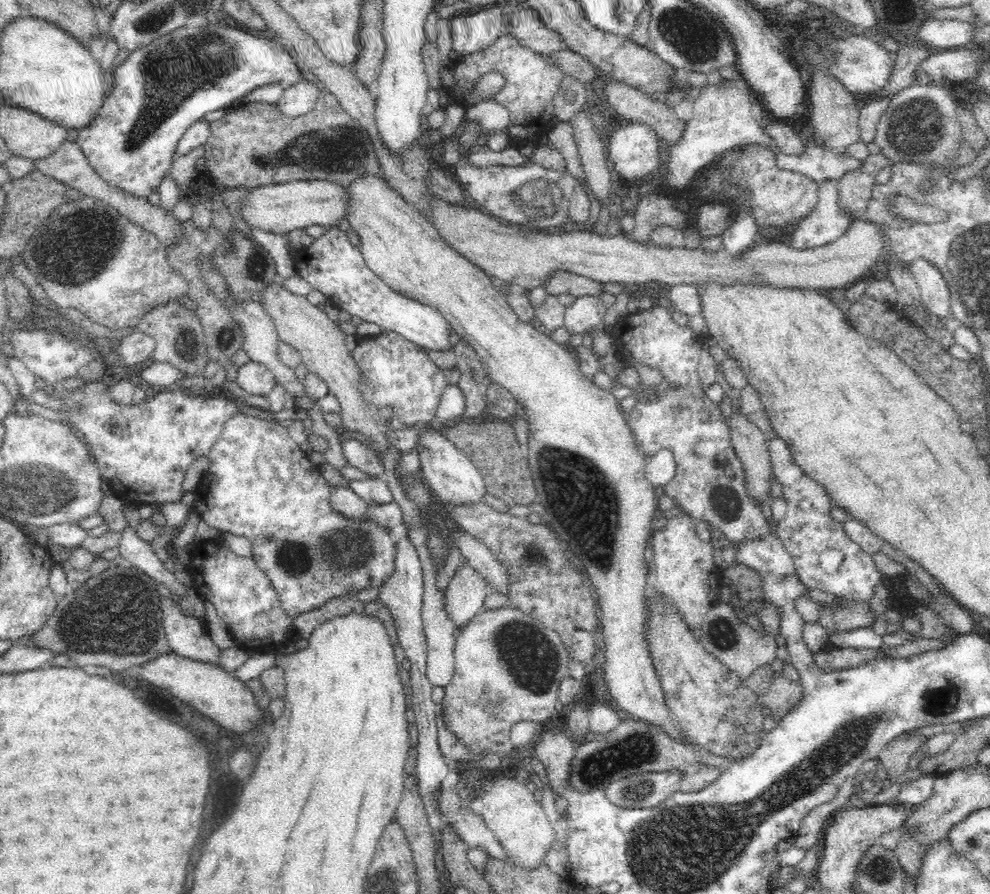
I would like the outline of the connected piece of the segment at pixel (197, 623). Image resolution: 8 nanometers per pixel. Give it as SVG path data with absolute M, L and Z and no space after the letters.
M162 595L157 596L157 604L160 604L165 637L172 652L178 656L220 667L218 660L223 651L208 636L204 614L200 618L186 616L178 603Z

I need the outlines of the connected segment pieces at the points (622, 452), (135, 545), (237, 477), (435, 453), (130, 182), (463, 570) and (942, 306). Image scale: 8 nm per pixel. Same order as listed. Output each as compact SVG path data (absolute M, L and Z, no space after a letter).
M364 174L364 176L354 179L346 187L347 192L349 192L349 201L345 218L350 223L350 226L352 226L354 232L358 235L358 238L360 238L359 247L361 248L365 265L396 292L403 294L410 300L415 300L416 302L421 302L422 304L434 307L446 319L446 321L448 321L451 330L455 331L460 338L464 339L478 353L481 364L489 373L490 379L494 383L504 386L504 388L506 388L517 399L517 402L523 411L523 416L529 425L529 454L527 458L535 482L535 487L537 488L536 501L541 505L544 504L544 509L546 509L546 512L550 514L550 516L543 517L544 523L546 524L546 520L548 520L549 527L560 536L563 543L568 542L564 544L570 544L570 548L572 548L572 550L576 552L576 556L582 560L586 572L590 574L590 580L592 580L592 584L594 584L594 590L598 592L598 598L600 598L600 602L597 602L597 604L600 606L600 610L602 610L601 629L603 630L604 640L606 640L606 668L604 668L604 680L606 681L605 685L607 685L607 689L610 690L610 694L614 698L614 702L616 702L617 708L619 708L618 710L622 715L629 714L632 719L644 720L644 722L648 722L648 724L659 726L659 728L661 728L670 738L673 738L673 740L677 740L678 742L686 741L686 743L694 743L690 738L685 736L680 728L678 728L675 719L672 717L671 712L665 704L659 675L654 670L652 659L650 659L650 651L648 651L647 640L644 636L645 622L649 615L649 610L647 610L647 606L645 605L645 598L647 596L644 595L644 588L646 588L646 578L648 576L648 561L651 557L651 555L649 555L650 534L654 532L653 520L659 516L658 499L661 489L658 486L652 485L650 481L646 479L644 468L648 456L645 456L644 453L638 453L638 449L636 449L636 437L634 437L632 429L628 427L627 416L626 413L622 411L622 407L620 407L620 400L616 399L612 392L606 392L606 390L602 390L602 388L596 386L593 380L589 380L581 373L578 358L574 356L568 347L556 343L553 339L548 337L548 335L545 335L533 327L531 323L522 322L514 312L514 309L510 307L508 301L506 301L506 297L500 293L499 288L494 284L493 278L484 272L484 270L480 269L480 267L464 258L464 256L458 253L456 249L453 249L450 244L446 243L446 241L442 240L436 227L434 227L434 224L426 220L426 217L421 215L414 205L408 204L402 196L400 197L398 192L396 192L386 180L374 174Z
M128 525L121 532L118 547L122 558L126 558L128 562L132 562L140 570L144 570L157 583L164 584L166 588L171 589L171 592L179 596L179 598L186 598L188 587L179 583L175 574L164 567L164 563L154 553L154 549L152 549L150 543L141 539L134 527Z
M234 414L208 452L210 468L195 489L195 509L201 520L221 533L242 536L252 543L252 556L276 589L288 615L310 612L315 606L350 590L381 587L394 572L396 534L374 520L355 520L336 513L330 505L332 486L322 477L319 465L306 457L292 441L284 418L262 419Z
M428 428L418 436L416 450L418 451L418 460L420 460L422 480L440 496L443 503L456 506L484 503L483 496L487 490L481 471L439 431Z
M191 14L184 27L136 48L122 64L114 68L112 89L90 126L79 130L76 141L98 177L136 198L147 199L152 190L158 189L162 178L171 175L178 140L196 121L203 119L208 112L234 104L266 83L276 82L283 89L295 85L304 80L298 69L299 64L289 43L281 38L268 40L253 36L252 32L222 26L215 18Z
M462 560L444 594L444 608L456 628L462 630L484 610L484 600L489 591L485 578L468 561Z
M923 258L912 260L907 269L918 283L923 303L929 306L927 312L946 321L951 316L951 292L942 273Z

